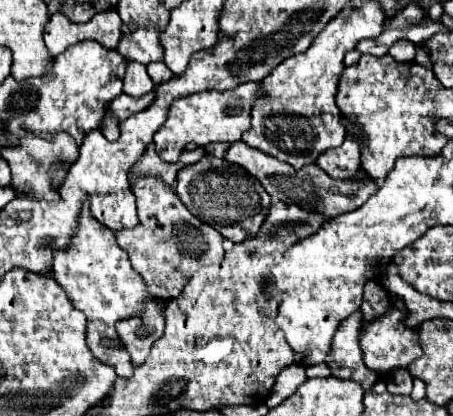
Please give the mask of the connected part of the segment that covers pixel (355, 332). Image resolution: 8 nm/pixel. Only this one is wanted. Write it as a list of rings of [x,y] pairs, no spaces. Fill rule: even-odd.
[[[359,309],[342,321],[332,339],[326,365],[330,367],[334,377],[352,379],[360,383],[364,391],[370,391],[374,383],[378,381],[378,375],[364,365],[364,355],[359,345],[359,328],[362,317],[362,311]]]

